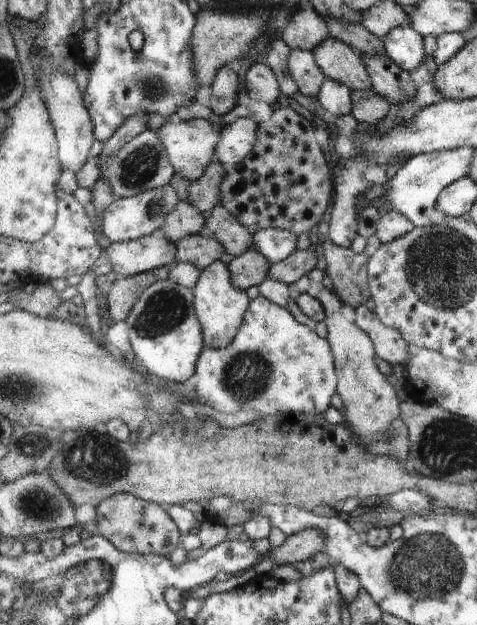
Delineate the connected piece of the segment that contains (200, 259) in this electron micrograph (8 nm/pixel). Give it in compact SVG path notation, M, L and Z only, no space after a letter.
M204 233L195 234L184 237L176 243L172 265L187 262L202 271L209 267L210 263L220 260L222 254L222 245L216 239Z

